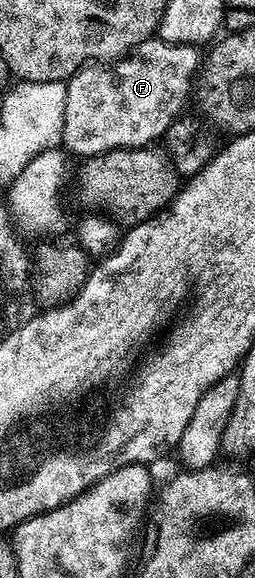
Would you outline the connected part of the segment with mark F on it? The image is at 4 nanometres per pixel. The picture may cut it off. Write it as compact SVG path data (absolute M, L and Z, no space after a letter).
M155 36L130 51L125 58L109 64L90 64L77 70L66 85L64 104L64 126L61 145L71 155L79 159L95 158L97 154L107 154L109 150L128 150L139 146L150 146L165 135L166 130L187 108L186 97L194 86L194 77L200 74L198 46L185 46L163 42Z

